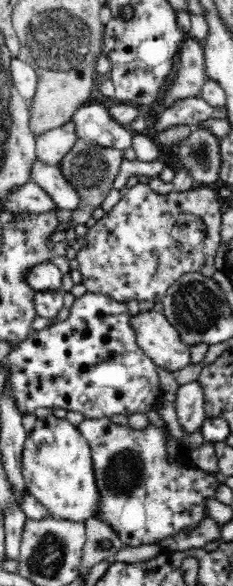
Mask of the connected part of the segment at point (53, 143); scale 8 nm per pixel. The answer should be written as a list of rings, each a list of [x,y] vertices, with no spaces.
[[[74,122],[38,134],[35,141],[35,155],[42,162],[56,165],[76,143],[76,128]]]

